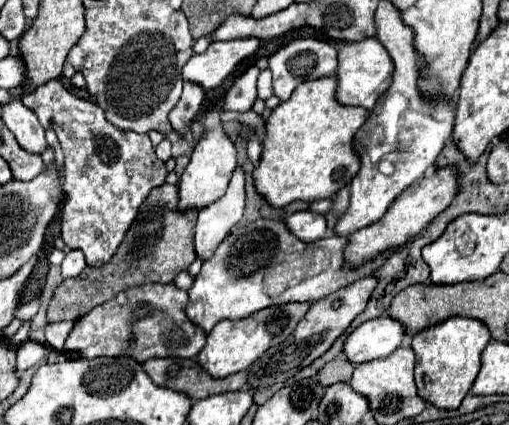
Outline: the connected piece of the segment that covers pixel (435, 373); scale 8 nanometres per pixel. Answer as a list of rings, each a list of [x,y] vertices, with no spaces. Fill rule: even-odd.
[[[451,317],[415,335],[411,347],[415,351],[415,383],[419,397],[437,409],[457,409],[479,373],[481,353],[489,339],[487,327],[467,317]]]

